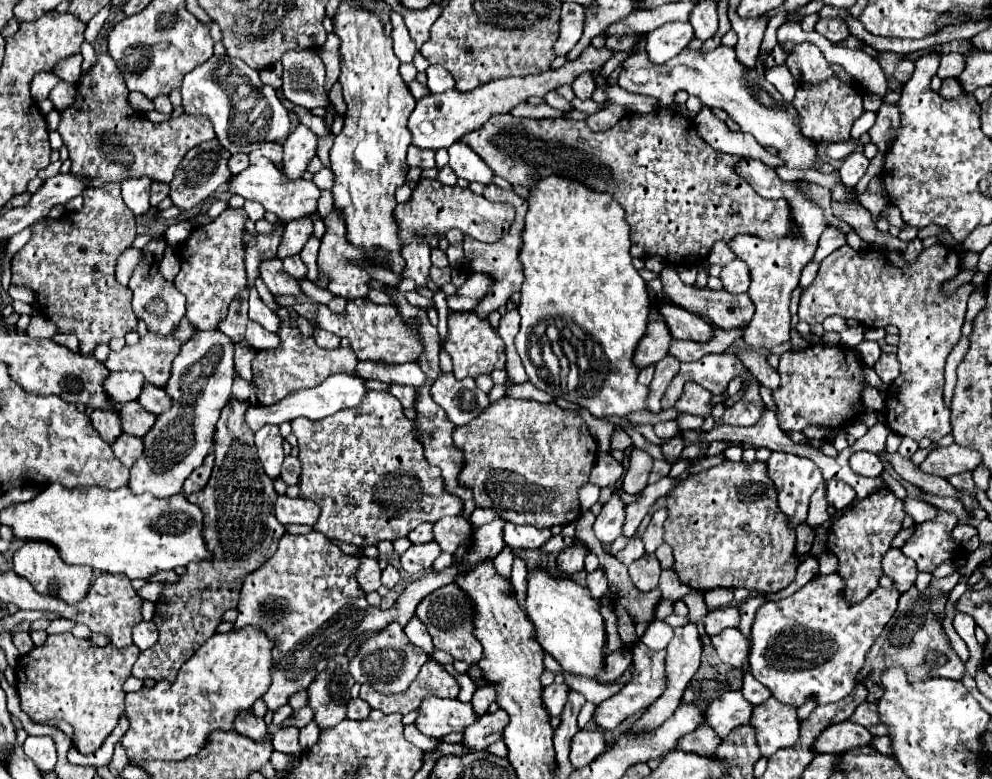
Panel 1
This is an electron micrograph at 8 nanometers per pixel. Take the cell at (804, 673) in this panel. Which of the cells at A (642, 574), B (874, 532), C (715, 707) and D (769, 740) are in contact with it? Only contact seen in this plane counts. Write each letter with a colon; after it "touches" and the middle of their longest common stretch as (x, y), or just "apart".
A: apart
B: touches (844, 588)
C: apart
D: touches (783, 702)

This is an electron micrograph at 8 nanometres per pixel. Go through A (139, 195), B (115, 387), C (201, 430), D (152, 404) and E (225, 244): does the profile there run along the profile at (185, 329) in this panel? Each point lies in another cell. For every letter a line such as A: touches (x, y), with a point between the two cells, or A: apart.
A: apart
B: touches (131, 371)
C: touches (175, 357)
D: touches (155, 385)
E: touches (191, 323)

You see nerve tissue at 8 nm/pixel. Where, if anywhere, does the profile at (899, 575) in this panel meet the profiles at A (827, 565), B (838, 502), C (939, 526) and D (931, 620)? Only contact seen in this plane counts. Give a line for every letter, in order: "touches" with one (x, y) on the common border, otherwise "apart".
A: apart
B: apart
C: touches (911, 558)
D: touches (907, 590)

